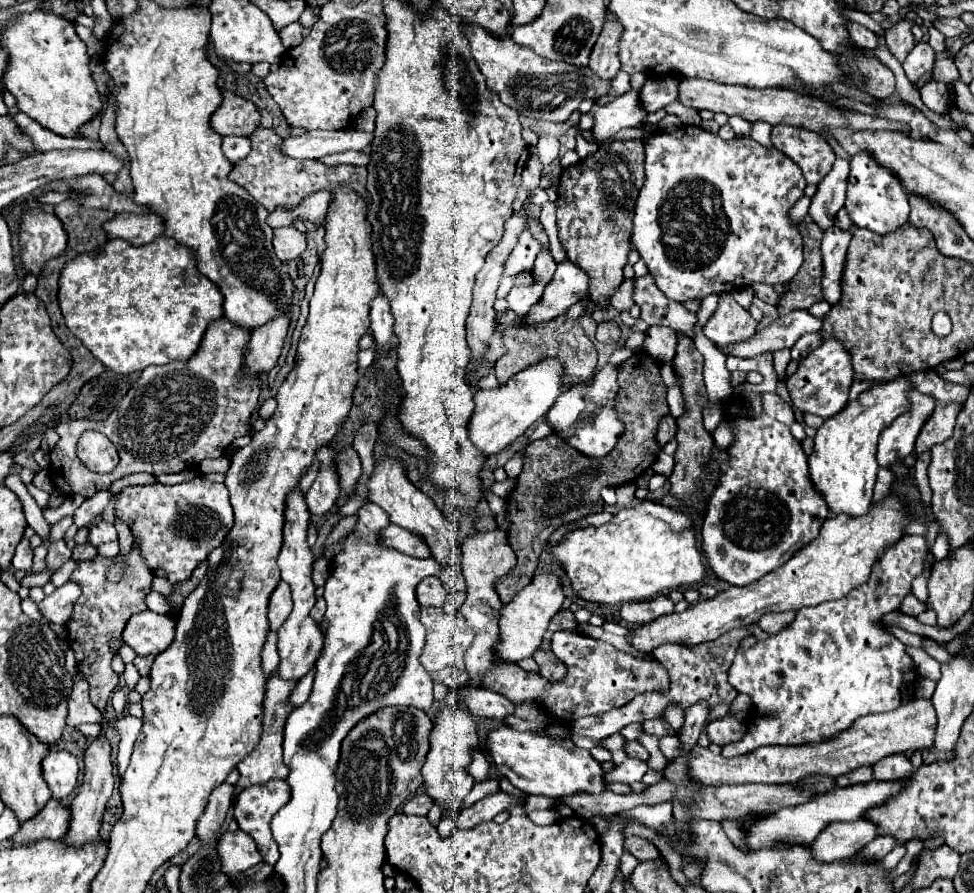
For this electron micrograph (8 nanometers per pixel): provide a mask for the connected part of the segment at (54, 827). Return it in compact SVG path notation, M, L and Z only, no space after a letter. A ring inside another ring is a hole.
M51 799L39 815L35 815L33 819L29 819L29 823L25 821L19 827L19 831L11 837L11 841L17 845L27 845L43 837L63 839L67 829L69 829L69 807L65 807L57 799Z

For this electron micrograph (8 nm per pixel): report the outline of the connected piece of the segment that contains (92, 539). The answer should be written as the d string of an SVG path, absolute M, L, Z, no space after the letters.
M95 521L89 525L89 545L97 547L101 543L113 541L117 539L117 531L113 523L105 523L105 521Z

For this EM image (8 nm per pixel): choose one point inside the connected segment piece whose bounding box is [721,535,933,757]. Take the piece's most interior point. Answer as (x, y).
(818, 678)

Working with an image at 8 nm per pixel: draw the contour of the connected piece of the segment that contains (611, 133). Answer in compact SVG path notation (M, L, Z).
M631 89L617 97L615 101L603 105L601 109L593 111L593 139L595 143L603 143L615 137L619 129L625 127L637 127L645 119L645 111L641 111L641 105L637 105L637 91Z

